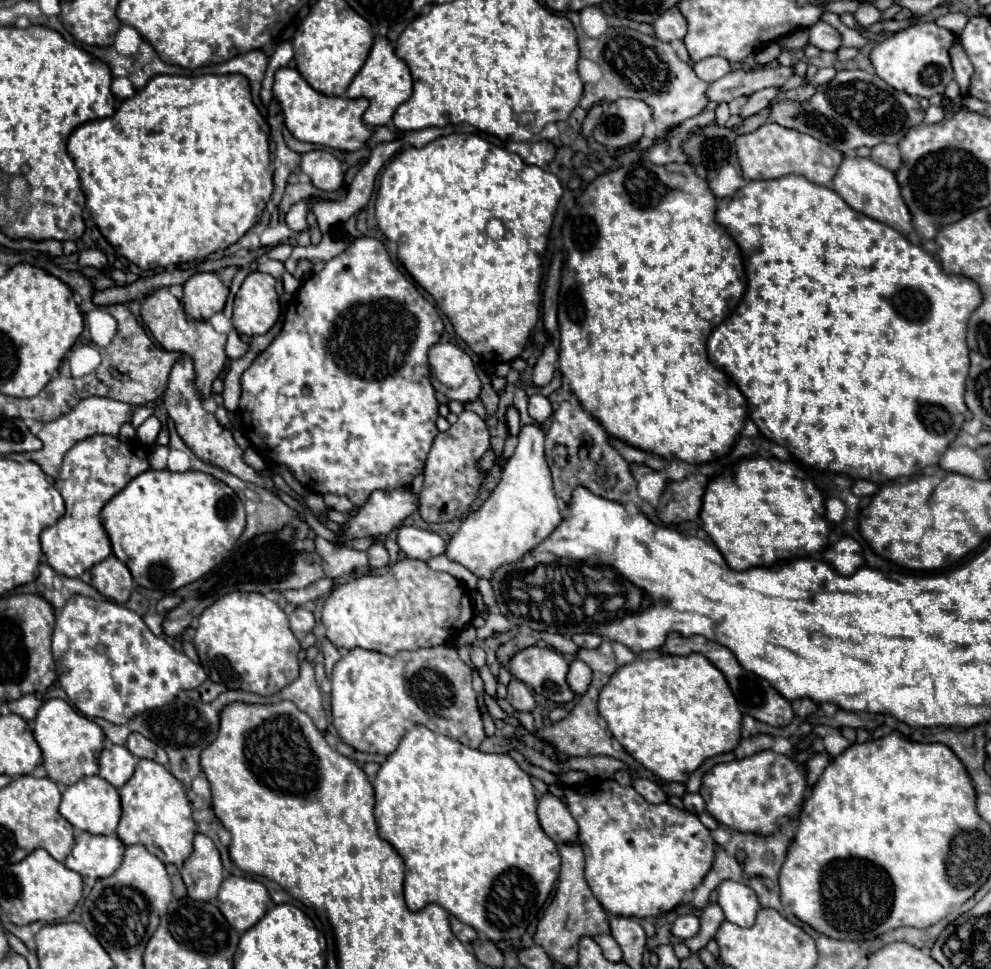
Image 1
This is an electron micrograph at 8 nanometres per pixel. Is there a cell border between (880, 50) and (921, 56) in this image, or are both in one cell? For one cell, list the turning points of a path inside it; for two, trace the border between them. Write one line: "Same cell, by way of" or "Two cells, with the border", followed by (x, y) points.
Same cell, by way of (914, 48)

